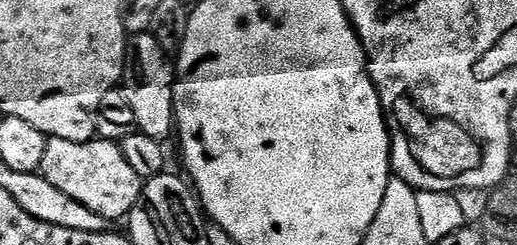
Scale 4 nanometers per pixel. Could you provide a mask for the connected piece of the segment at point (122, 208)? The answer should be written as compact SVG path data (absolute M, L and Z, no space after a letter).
M49 138L39 172L51 180L59 192L67 192L71 200L79 200L79 204L91 208L91 212L99 212L99 216L110 220L125 220L141 198L143 179L135 172L135 168L131 168L131 164L127 164L127 156L123 156L116 141L101 141L72 142Z

